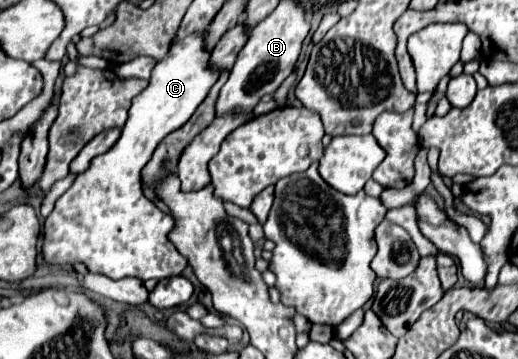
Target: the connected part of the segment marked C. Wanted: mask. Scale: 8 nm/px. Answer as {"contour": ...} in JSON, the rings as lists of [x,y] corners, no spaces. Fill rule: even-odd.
{"contour":[[[196,31],[186,39],[172,43],[166,57],[154,65],[148,87],[140,95],[136,95],[118,143],[108,153],[96,157],[90,169],[80,173],[74,185],[56,201],[54,211],[46,217],[44,223],[42,251],[48,263],[72,265],[74,261],[82,261],[92,273],[102,273],[110,279],[136,277],[140,281],[148,279],[160,281],[172,275],[180,275],[184,271],[184,267],[188,265],[186,257],[180,255],[178,249],[168,239],[168,233],[174,227],[174,219],[170,219],[168,213],[162,213],[150,199],[144,197],[140,189],[140,171],[150,161],[158,143],[168,133],[180,129],[192,117],[196,107],[206,99],[210,87],[218,81],[218,71],[210,67],[210,51],[206,49],[204,37],[206,33]]]}

